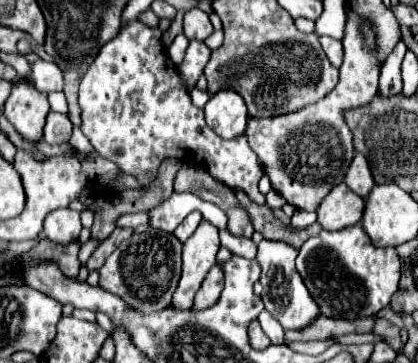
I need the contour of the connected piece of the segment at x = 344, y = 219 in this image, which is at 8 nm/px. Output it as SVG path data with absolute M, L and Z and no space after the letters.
M339 183L317 207L317 223L325 231L339 231L357 225L363 215L363 199Z

